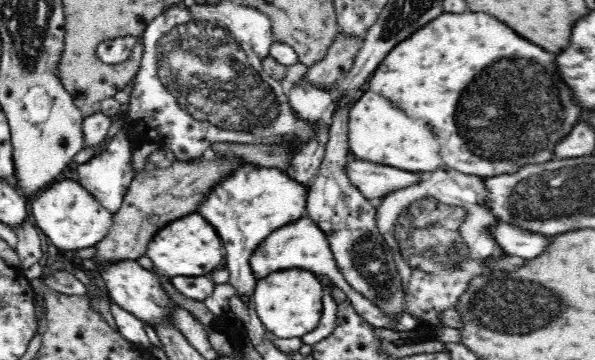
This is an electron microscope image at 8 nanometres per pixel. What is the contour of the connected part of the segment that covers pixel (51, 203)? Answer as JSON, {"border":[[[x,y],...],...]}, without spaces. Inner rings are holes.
{"border":[[[68,178],[50,183],[32,201],[30,218],[47,240],[60,250],[80,250],[96,246],[109,233],[113,213],[106,209],[80,182]]]}

